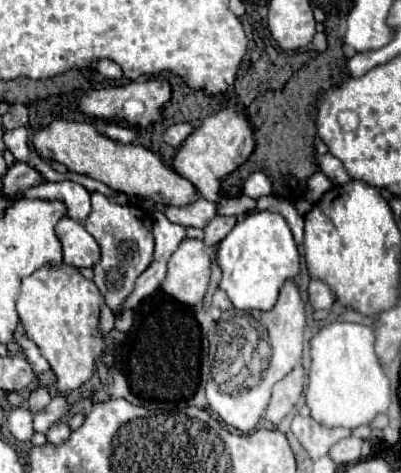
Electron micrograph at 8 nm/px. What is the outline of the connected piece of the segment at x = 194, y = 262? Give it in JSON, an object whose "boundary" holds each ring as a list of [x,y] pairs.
{"boundary":[[[184,238],[168,262],[168,276],[162,282],[162,290],[178,302],[196,306],[204,298],[208,282],[210,254],[206,244],[202,240]]]}

